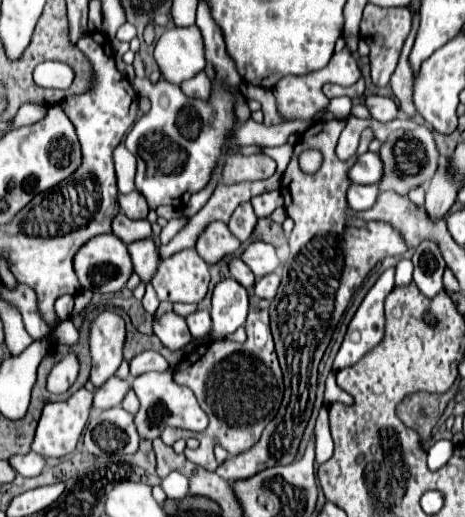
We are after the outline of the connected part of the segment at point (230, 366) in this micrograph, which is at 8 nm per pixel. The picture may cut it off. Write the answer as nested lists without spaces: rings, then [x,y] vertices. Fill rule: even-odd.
[[[251,304],[247,318],[247,342],[237,344],[231,340],[217,340],[203,346],[203,356],[197,360],[197,348],[179,362],[175,368],[175,382],[193,390],[199,400],[199,406],[209,416],[209,426],[203,432],[183,432],[179,428],[167,427],[161,434],[165,444],[175,444],[179,438],[197,438],[199,448],[185,448],[186,458],[203,466],[205,470],[215,472],[214,446],[218,443],[229,452],[229,456],[239,456],[247,452],[255,442],[259,442],[263,428],[271,418],[275,418],[281,398],[283,398],[283,372],[277,362],[271,330],[269,330],[269,314],[257,310]]]

